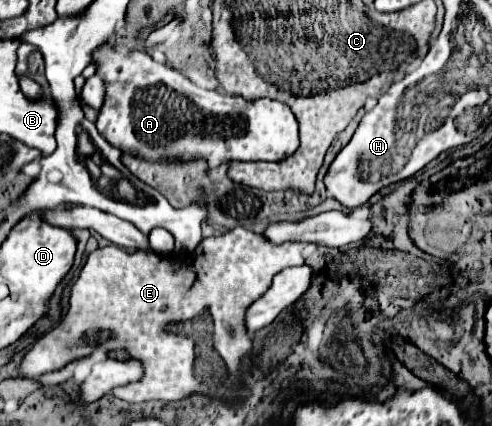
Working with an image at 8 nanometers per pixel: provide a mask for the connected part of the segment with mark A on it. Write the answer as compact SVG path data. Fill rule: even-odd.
M113 39L107 43L107 47L103 45L93 53L95 63L99 63L97 73L105 79L107 85L105 103L97 115L97 129L113 147L121 149L123 153L159 165L183 165L205 159L211 167L219 167L241 161L279 161L297 151L299 121L295 119L291 107L287 107L285 103L267 97L243 99L239 95L209 91L195 85L181 71L153 61L143 51L119 53L111 45Z

